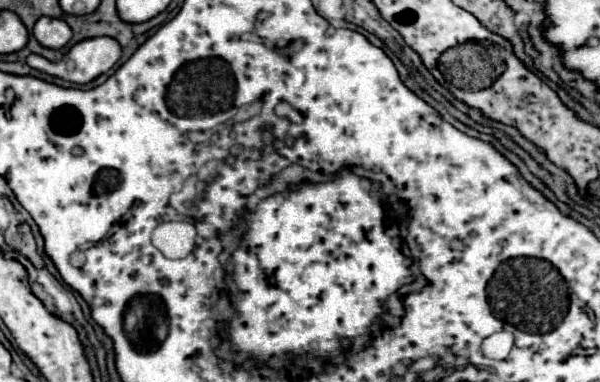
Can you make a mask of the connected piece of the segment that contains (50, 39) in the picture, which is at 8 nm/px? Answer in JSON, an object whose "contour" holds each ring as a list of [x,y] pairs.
{"contour":[[[39,17],[35,27],[33,27],[33,35],[35,39],[49,49],[61,49],[69,39],[71,39],[71,27],[61,21],[61,19],[53,19],[53,17]]]}

